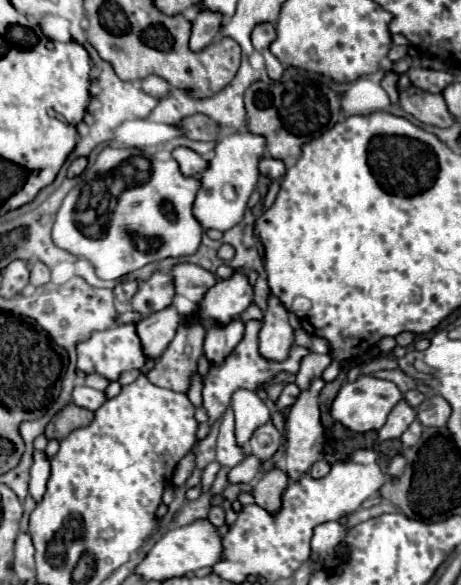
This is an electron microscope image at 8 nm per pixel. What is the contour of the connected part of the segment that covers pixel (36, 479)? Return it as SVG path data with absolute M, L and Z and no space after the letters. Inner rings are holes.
M34 451L34 461L30 467L30 495L34 501L42 501L46 493L46 483L50 477L50 459L44 451Z

